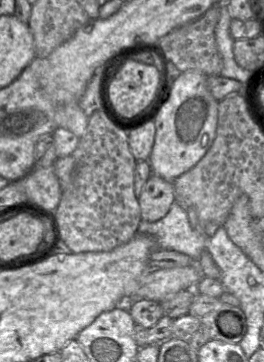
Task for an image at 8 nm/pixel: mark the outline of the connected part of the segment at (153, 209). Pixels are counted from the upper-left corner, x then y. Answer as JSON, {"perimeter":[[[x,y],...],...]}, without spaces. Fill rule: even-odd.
{"perimeter":[[[152,174],[143,186],[138,201],[142,220],[157,222],[169,212],[176,201],[173,182]]]}

